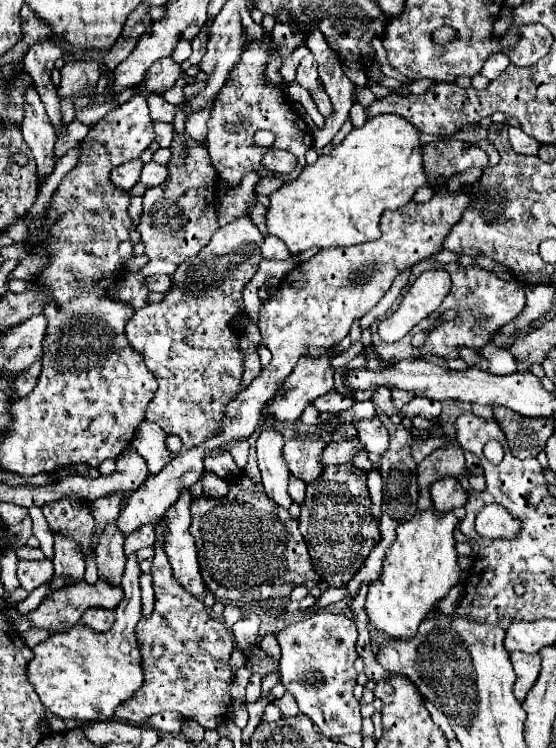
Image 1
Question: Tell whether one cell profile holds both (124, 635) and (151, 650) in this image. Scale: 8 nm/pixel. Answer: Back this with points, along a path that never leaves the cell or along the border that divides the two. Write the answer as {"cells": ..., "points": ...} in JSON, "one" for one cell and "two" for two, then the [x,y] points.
{"cells":"two","points":[[115,718],[116,709],[121,704],[124,704],[124,701],[131,699],[132,695],[144,684],[141,647],[135,632],[136,625],[143,616]]}

